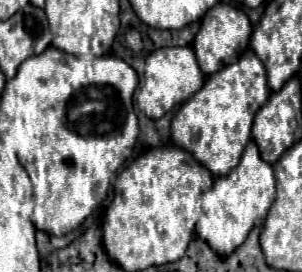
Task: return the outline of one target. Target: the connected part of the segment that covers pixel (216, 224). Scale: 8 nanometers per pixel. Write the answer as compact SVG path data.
M251 141L239 165L225 177L215 179L213 187L201 194L199 219L195 226L195 237L203 239L217 255L231 255L249 235L257 221L265 221L269 207L275 201L275 175L273 167L265 163L259 155L259 149Z

